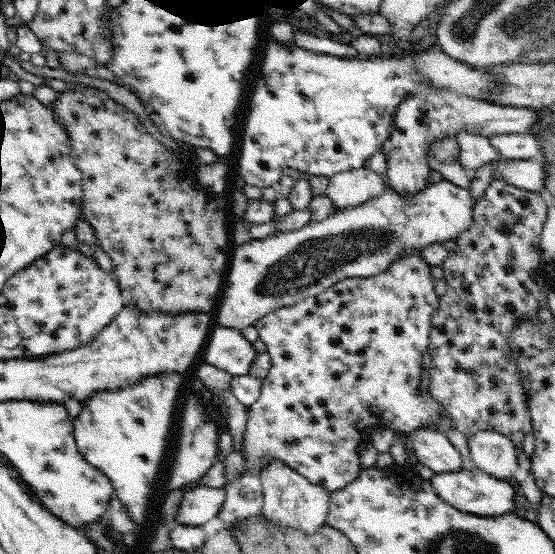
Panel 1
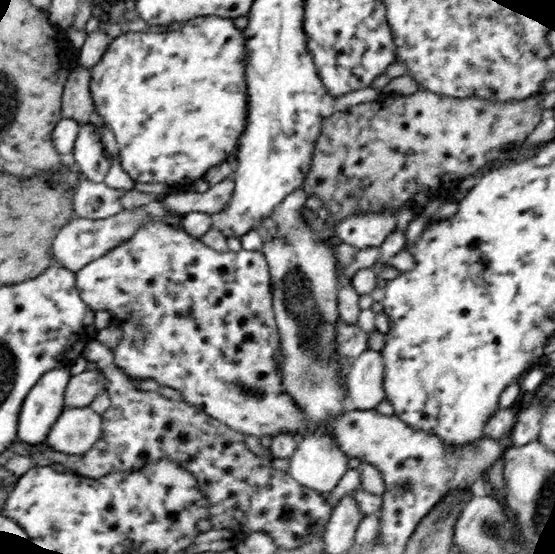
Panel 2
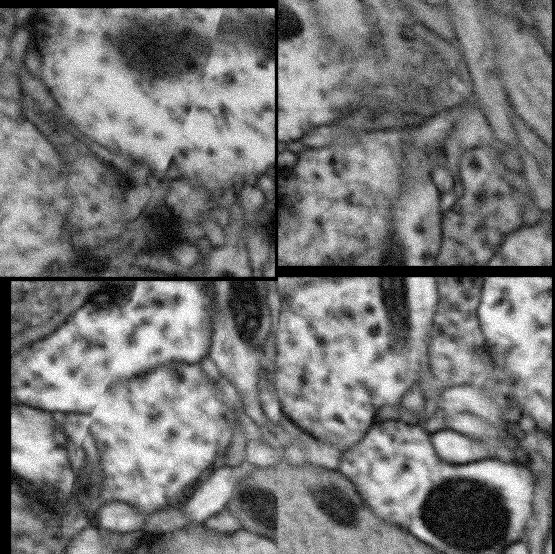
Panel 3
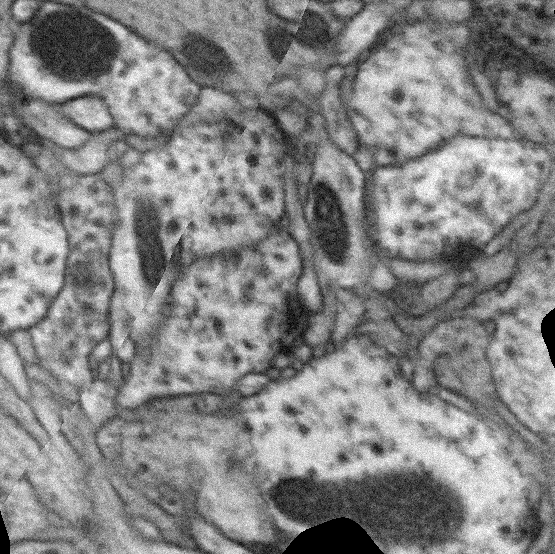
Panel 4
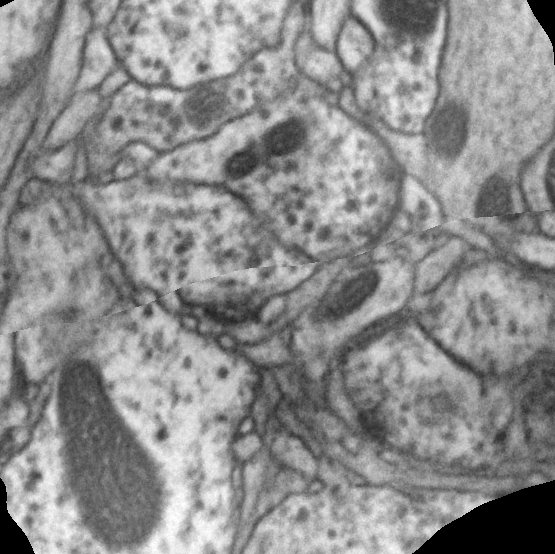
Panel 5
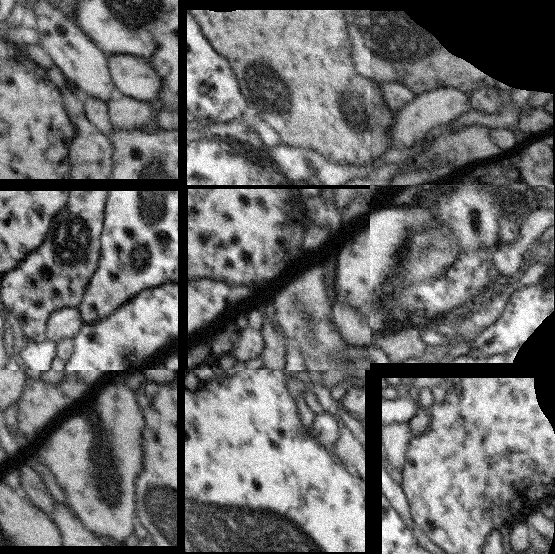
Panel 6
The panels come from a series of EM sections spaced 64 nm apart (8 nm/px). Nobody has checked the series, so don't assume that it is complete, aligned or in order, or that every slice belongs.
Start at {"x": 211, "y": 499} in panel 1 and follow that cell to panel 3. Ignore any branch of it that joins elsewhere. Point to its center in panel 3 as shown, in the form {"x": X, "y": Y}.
{"x": 212, "y": 498}

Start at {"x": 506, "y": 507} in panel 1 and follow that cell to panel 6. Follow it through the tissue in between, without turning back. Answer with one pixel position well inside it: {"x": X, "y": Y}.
{"x": 133, "y": 76}

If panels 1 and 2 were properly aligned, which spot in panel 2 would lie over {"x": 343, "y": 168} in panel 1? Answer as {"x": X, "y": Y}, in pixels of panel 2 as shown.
{"x": 387, "y": 372}

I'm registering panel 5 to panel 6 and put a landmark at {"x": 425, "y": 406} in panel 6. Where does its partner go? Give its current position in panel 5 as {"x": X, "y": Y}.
{"x": 332, "y": 481}

